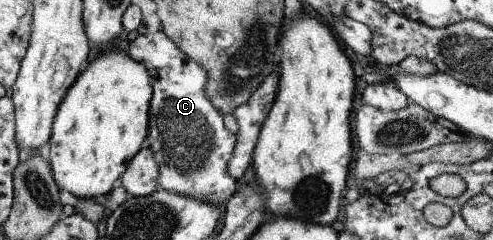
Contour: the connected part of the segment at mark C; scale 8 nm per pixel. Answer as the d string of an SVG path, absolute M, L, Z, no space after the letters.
M156 26L129 42L126 52L143 64L151 76L153 98L146 145L159 166L159 188L216 205L229 200L238 186L227 172L237 137L225 127L223 115L205 96L205 68L179 50Z

